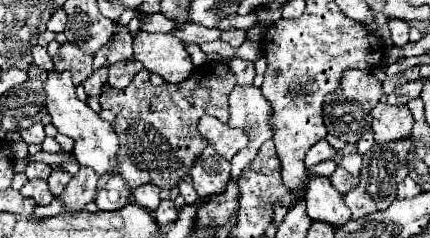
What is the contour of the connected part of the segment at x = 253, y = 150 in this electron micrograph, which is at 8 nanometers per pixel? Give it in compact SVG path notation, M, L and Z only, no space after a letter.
M236 86L230 94L230 128L240 128L248 134L248 146L240 150L232 160L232 178L236 180L240 172L256 158L260 146L274 136L270 124L272 106L262 96L256 86Z

